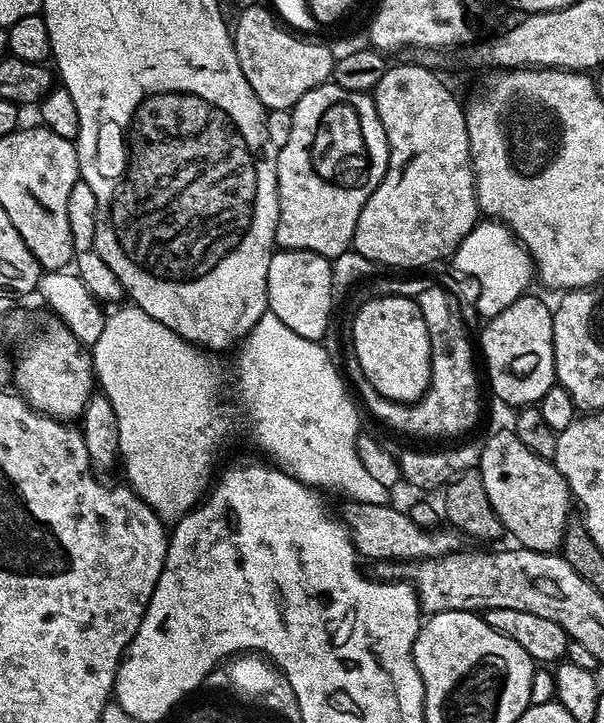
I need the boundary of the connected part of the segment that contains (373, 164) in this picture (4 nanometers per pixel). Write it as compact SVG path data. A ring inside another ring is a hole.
M331 82L319 84L307 92L291 113L294 130L290 130L290 142L286 142L286 146L278 149L274 156L278 190L276 244L281 249L293 248L335 258L352 248L358 214L362 214L362 206L366 206L370 194L374 194L388 169L386 130L378 118L376 101L369 93L342 90L342 86ZM312 164L328 164L329 180L319 176Z

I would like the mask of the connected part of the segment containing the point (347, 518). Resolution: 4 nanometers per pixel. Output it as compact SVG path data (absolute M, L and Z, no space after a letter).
M391 503L386 504L357 504L347 505L349 508L342 515L348 535L352 538L352 545L356 547L361 557L369 556L372 562L378 560L395 560L407 562L409 560L425 560L431 556L446 556L461 547L461 537L455 531L440 532L429 531L418 526L409 518L407 511L392 508Z

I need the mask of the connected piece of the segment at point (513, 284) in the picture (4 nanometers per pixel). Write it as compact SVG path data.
M488 218L477 223L464 241L456 247L454 261L464 276L476 280L480 293L476 296L476 308L484 318L497 316L518 297L529 291L528 283L534 280L534 265L523 244L512 235L507 226Z

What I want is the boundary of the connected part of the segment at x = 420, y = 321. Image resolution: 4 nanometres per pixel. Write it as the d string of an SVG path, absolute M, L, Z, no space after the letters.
M376 296L360 308L360 316L352 320L352 348L356 351L359 371L366 374L372 388L387 400L397 400L399 404L413 404L424 397L432 377L432 347L426 330L426 322L419 313L415 299L408 296Z

